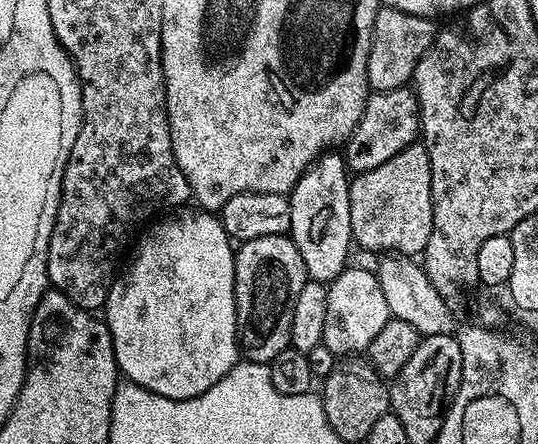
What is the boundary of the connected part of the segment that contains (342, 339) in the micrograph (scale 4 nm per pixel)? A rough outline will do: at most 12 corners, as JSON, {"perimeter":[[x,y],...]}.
{"perimeter":[[346,268],[328,283],[323,344],[368,351],[390,312],[378,275]]}

